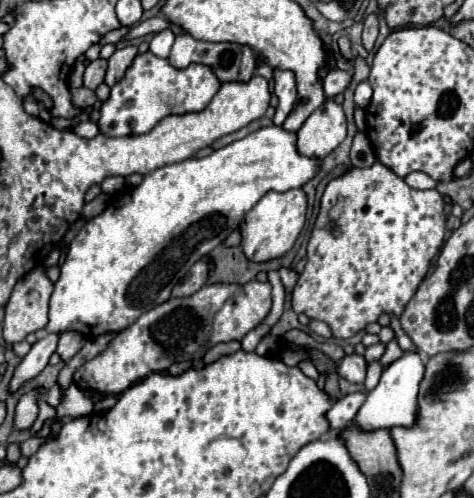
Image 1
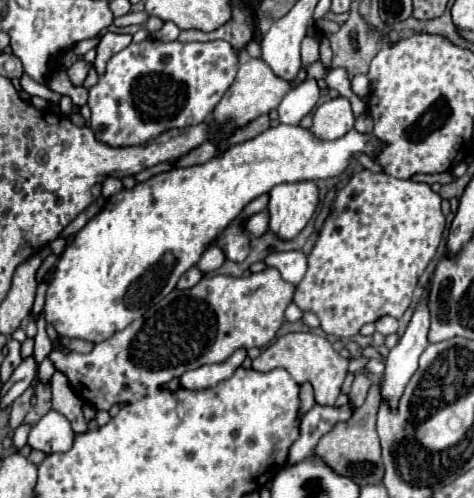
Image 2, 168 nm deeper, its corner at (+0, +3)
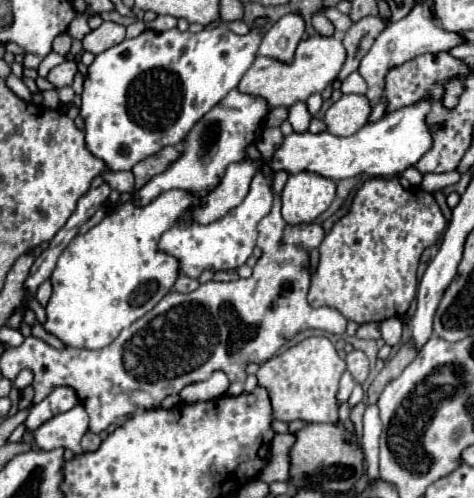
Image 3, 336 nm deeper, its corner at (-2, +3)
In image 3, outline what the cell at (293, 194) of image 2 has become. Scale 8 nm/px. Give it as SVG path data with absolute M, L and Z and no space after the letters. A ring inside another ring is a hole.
M299 171L289 175L289 181L281 193L283 197L283 219L291 225L311 223L335 199L337 183L333 179L321 177L317 173Z

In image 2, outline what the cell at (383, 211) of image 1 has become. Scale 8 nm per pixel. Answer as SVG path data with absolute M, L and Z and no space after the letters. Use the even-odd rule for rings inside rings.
M367 169L355 173L349 183L337 191L335 203L341 203L341 217L327 219L323 223L317 243L307 257L307 273L297 285L293 301L301 311L315 313L325 333L349 339L357 335L365 323L373 323L379 317L403 317L421 273L437 253L445 231L445 215L441 211L439 193L435 193L427 183L411 179L403 181L387 173L371 173Z

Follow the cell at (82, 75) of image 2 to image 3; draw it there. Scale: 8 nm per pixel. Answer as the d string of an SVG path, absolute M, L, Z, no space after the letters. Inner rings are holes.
M63 61L61 65L53 67L53 69L47 73L47 81L53 83L55 89L61 89L61 87L73 83L75 73L77 73L77 65L75 65L75 61Z

